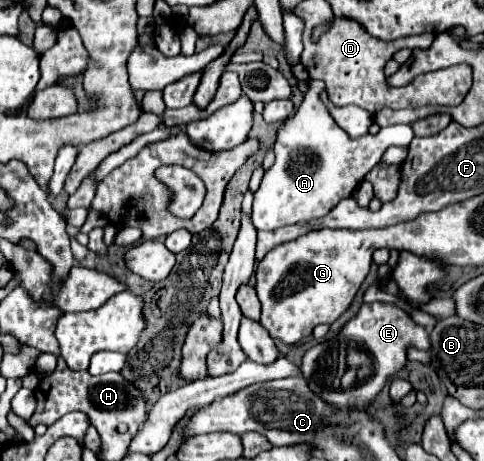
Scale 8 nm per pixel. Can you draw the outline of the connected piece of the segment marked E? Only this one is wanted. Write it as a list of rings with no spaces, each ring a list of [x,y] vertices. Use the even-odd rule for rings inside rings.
[[[381,301],[365,303],[357,317],[345,323],[335,339],[317,343],[305,353],[301,371],[309,381],[309,387],[315,389],[327,403],[333,403],[335,407],[357,405],[363,409],[383,389],[385,381],[405,365],[407,347],[411,345],[427,351],[431,347],[429,333],[395,305]]]

